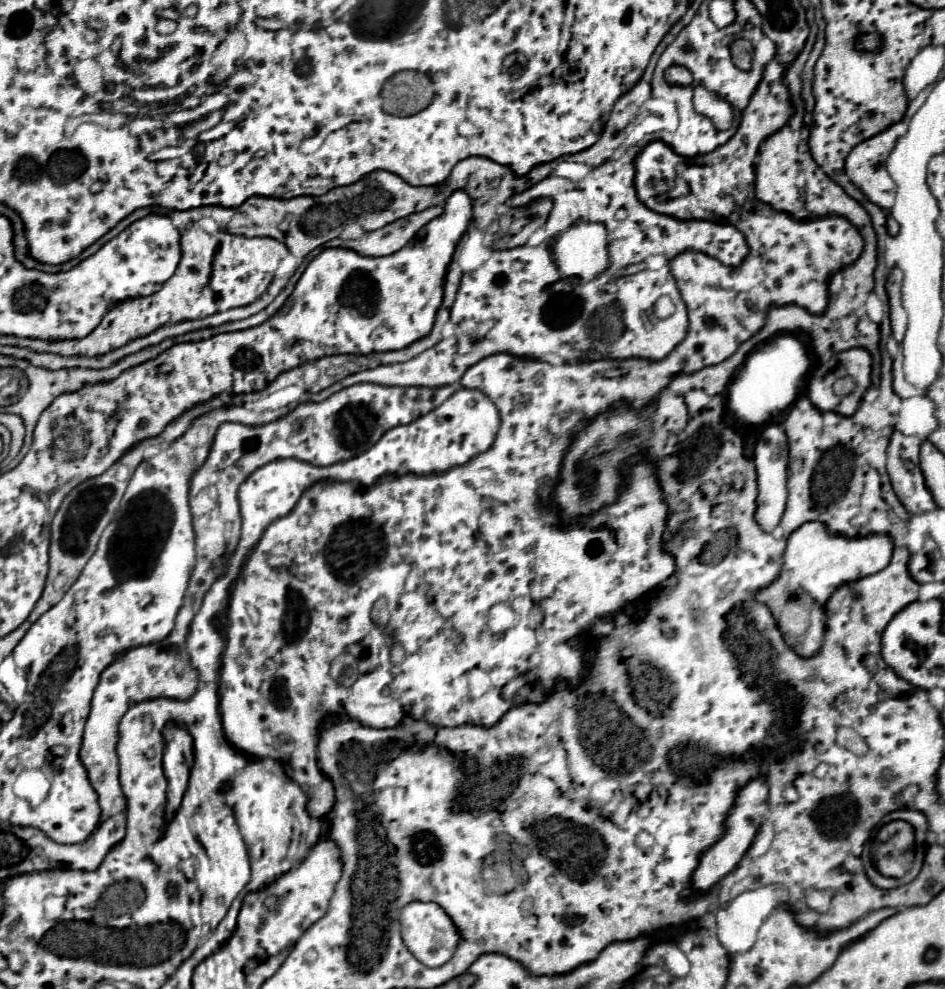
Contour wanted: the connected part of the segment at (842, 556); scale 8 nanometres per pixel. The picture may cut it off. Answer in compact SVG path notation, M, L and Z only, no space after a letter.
M804 522L798 530L794 530L787 541L786 551L783 555L784 564L778 578L768 584L766 588L760 588L756 592L756 600L766 604L772 611L778 624L778 616L786 600L798 598L806 600L810 604L808 610L808 630L800 636L788 636L782 632L788 646L800 656L814 656L822 647L824 639L824 624L822 624L822 608L826 606L832 592L852 580L870 576L880 572L890 564L894 544L888 534L868 534L868 536L856 536L846 538L840 534L830 534L826 524L822 522Z

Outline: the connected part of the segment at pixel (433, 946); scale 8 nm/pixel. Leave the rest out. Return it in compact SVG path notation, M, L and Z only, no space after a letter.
M414 900L414 902L406 904L400 910L400 924L402 924L402 938L404 938L404 944L408 946L408 950L422 964L426 964L430 968L438 968L438 966L446 964L452 958L452 954L460 942L460 930L452 922L452 918L434 902Z

